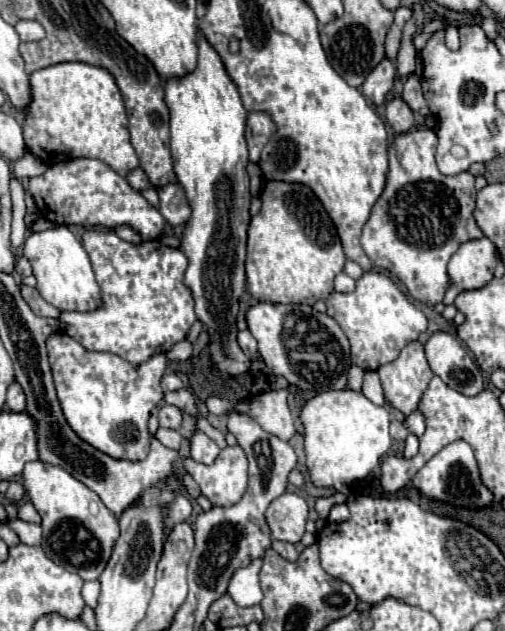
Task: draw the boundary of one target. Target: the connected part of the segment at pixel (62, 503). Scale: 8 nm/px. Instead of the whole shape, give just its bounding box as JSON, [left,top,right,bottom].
[23,461,119,581]

